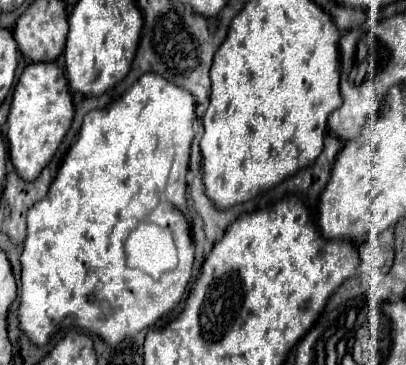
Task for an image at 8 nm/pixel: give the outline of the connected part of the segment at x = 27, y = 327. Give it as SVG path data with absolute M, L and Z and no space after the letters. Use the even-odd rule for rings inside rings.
M148 72L140 76L120 100L84 116L78 138L68 150L48 194L36 202L26 216L26 238L20 256L22 288L18 326L36 346L48 344L56 330L68 326L84 328L114 346L138 334L142 328L152 326L180 302L194 262L190 226L182 212L186 208L186 172L194 138L194 106L194 96L188 90L164 80L160 74ZM140 222L168 226L178 246L180 262L176 270L166 272L160 280L126 266L124 242ZM92 292L96 298L90 302L88 294Z

